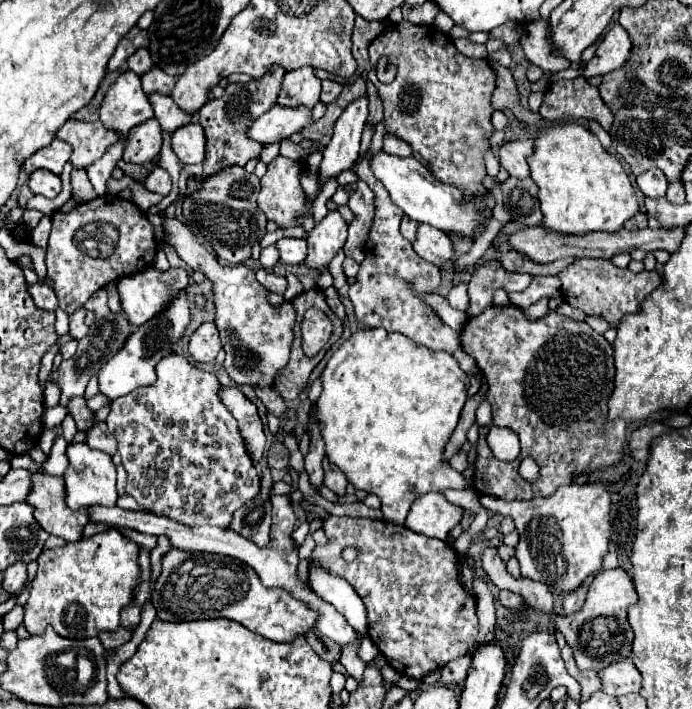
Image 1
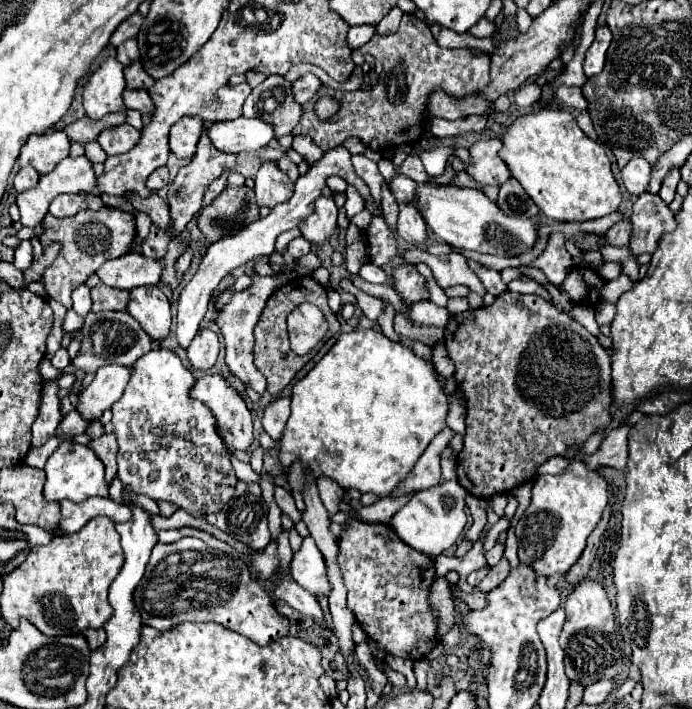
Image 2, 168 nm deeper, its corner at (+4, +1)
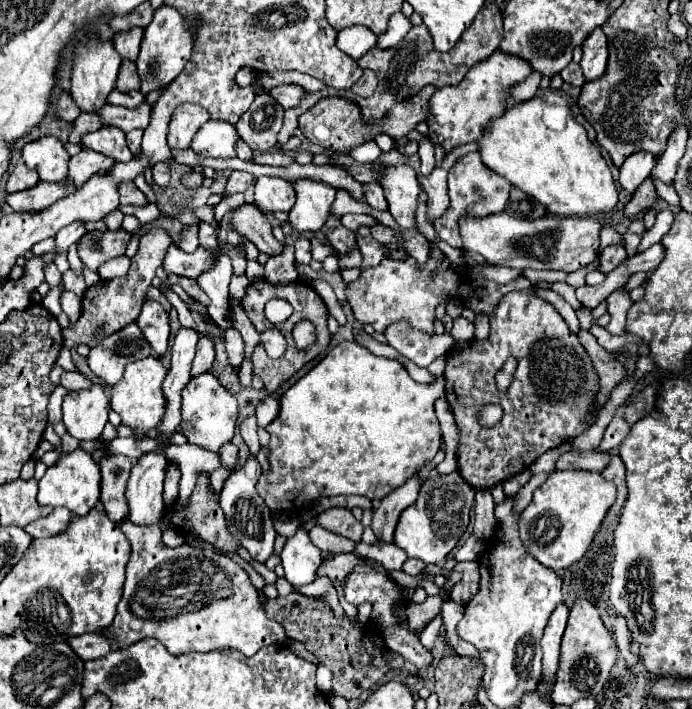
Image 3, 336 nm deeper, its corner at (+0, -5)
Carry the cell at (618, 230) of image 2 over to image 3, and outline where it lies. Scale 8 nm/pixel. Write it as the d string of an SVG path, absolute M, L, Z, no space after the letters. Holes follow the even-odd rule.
M612 244L612 246L604 248L600 254L600 270L610 272L612 268L616 268L616 264L620 264L626 258L628 258L626 246L624 244Z

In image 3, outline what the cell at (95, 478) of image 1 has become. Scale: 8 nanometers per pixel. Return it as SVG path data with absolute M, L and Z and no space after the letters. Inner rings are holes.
M76 448L70 454L62 454L54 466L50 466L44 478L38 482L38 502L42 506L64 506L76 516L86 516L100 502L100 468L92 454Z

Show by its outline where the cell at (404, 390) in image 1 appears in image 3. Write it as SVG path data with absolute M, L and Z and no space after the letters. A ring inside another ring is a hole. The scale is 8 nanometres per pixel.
M354 340L350 342L340 342L338 346L334 346L328 356L318 362L304 378L300 378L292 388L288 388L282 398L280 398L280 414L278 418L266 428L268 434L272 436L270 438L270 444L268 444L268 460L270 460L270 472L264 476L260 476L258 480L258 492L260 496L264 498L266 506L272 510L272 512L292 512L296 506L304 506L306 502L312 502L314 498L318 496L338 496L338 494L358 494L358 496L366 496L370 500L378 498L382 500L384 496L388 496L394 488L402 486L410 476L416 476L418 470L422 466L426 466L428 462L432 462L432 458L436 456L436 452L440 450L440 444L442 444L442 430L440 430L440 424L438 424L438 418L434 414L434 402L444 396L444 378L436 378L432 384L418 384L410 378L408 370L396 362L396 360L390 360L390 358L380 358L380 356L374 356L368 348L356 344Z

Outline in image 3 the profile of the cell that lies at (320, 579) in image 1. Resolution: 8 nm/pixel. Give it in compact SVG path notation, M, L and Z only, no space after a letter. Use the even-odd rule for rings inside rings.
M302 524L298 526L298 532L286 540L280 558L286 572L284 578L292 586L306 586L314 582L322 564L322 552L310 542L308 534L302 530Z

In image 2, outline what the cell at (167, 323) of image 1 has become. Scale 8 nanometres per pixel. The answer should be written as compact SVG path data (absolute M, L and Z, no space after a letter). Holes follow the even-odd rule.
M102 366L94 380L78 394L76 412L88 422L100 420L102 412L122 396L124 386L128 384L128 374L130 368L124 366Z

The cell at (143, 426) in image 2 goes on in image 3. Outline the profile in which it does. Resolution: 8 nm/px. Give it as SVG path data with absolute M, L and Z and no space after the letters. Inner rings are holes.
M148 356L144 360L136 360L128 364L124 378L110 390L110 408L120 414L124 426L132 428L134 432L132 438L136 438L138 442L144 440L150 430L160 426L160 420L166 412L166 400L162 392L162 382L166 374L168 374L168 368L162 364L162 360Z

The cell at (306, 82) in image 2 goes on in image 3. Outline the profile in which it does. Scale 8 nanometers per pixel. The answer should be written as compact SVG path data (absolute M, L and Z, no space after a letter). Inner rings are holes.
M290 84L290 86L278 86L268 90L268 94L272 94L276 98L278 104L282 104L284 108L296 108L300 104L300 100L306 96L306 90L298 84Z

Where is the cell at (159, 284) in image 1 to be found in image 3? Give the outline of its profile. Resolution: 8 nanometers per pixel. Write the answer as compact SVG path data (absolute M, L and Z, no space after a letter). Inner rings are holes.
M146 300L136 324L144 332L146 340L152 346L152 350L158 356L162 356L168 348L168 336L170 336L168 312L162 308L162 304L156 302L156 300Z

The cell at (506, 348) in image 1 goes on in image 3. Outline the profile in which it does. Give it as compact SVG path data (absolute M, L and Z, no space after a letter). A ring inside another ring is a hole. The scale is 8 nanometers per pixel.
M530 290L510 292L500 300L490 318L490 336L486 340L470 340L464 348L452 348L452 352L448 352L444 378L446 400L460 428L458 472L474 490L490 490L496 484L510 480L524 468L530 468L544 452L576 438L596 422L594 400L596 392L600 390L600 382L596 370L592 368L590 356L580 344L578 336L564 324L564 318L556 312L556 308L536 298ZM510 356L518 360L514 382L510 384L508 392L498 392L494 374ZM488 404L498 404L504 414L498 424L486 428L480 426L478 414Z

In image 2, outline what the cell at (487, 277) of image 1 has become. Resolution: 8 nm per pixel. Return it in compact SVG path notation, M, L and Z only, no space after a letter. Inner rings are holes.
M522 276L522 278L514 280L514 282L510 282L508 284L508 290L520 292L520 294L536 294L536 296L542 296L544 300L548 300L548 302L552 300L552 296L548 294L548 290L542 284L538 284L536 280L528 278L528 276Z

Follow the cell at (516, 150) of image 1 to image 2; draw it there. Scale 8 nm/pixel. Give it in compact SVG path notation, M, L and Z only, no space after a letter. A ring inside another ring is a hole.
M500 138L478 140L468 148L470 162L464 162L464 168L480 186L500 186L510 178L508 168L500 162L498 150Z

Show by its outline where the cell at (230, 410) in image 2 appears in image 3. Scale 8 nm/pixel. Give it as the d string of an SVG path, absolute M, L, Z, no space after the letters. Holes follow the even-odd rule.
M202 374L190 380L190 384L182 390L182 422L180 428L190 444L198 444L202 448L218 452L224 444L232 442L240 424L238 402L236 398L218 382L212 374Z

